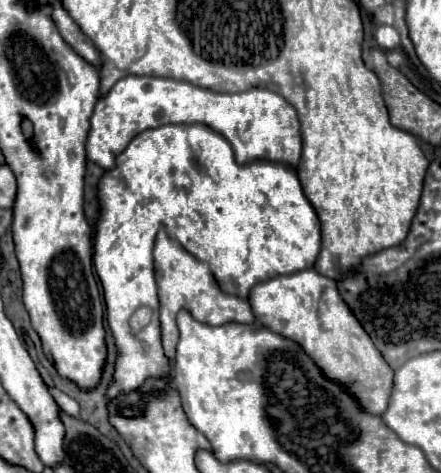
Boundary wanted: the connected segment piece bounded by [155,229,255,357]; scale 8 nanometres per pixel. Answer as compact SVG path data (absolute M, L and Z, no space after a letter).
M165 229L157 233L155 239L155 279L159 285L159 301L161 301L161 327L163 327L163 349L169 357L169 339L177 339L177 311L187 309L191 315L201 323L211 325L223 325L229 321L239 323L253 323L255 315L251 311L251 305L247 299L241 299L237 295L225 293L217 279L211 275L209 267L201 261L197 261L191 253L187 253L177 239L173 239Z

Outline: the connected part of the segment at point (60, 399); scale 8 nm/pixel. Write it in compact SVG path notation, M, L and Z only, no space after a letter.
M49 385L49 391L51 391L53 399L57 401L57 405L59 405L67 415L79 417L79 405L77 405L77 401L75 401L75 399L71 399L69 395L65 395L63 391L59 391L59 389L57 389L57 387L53 387L53 385Z

